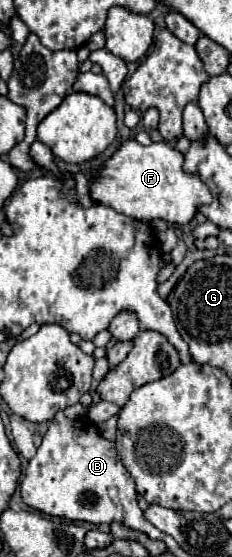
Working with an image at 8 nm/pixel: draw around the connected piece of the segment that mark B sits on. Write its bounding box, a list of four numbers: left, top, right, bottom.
[21,412,143,530]

